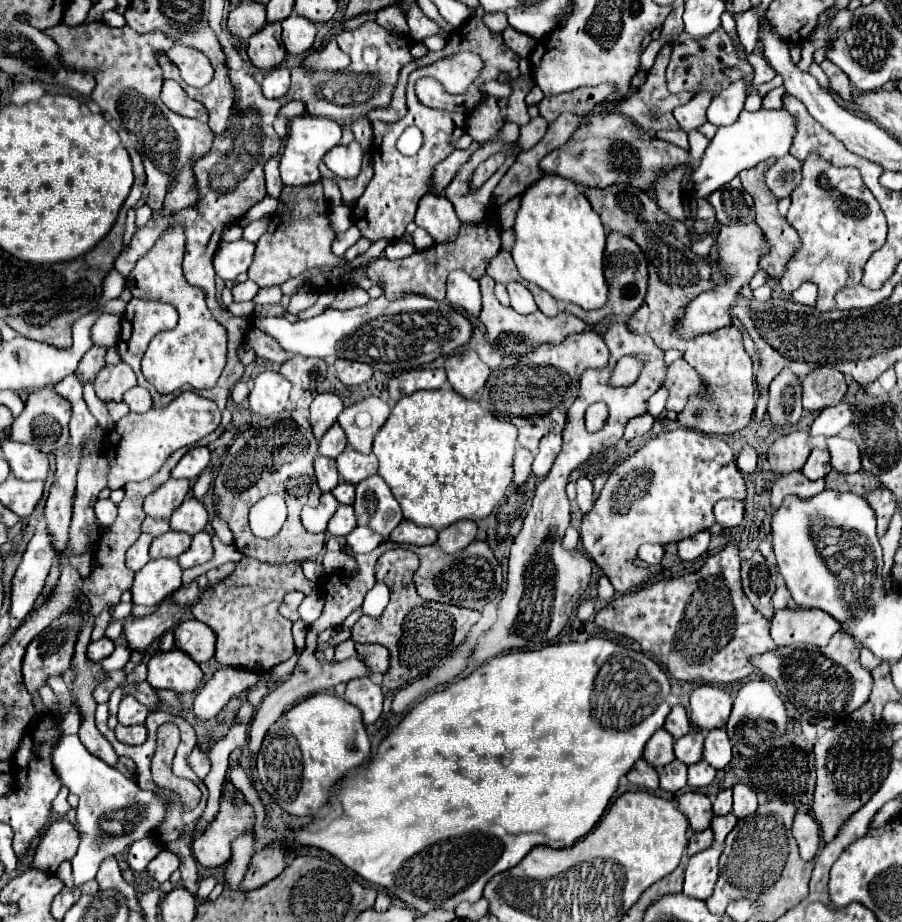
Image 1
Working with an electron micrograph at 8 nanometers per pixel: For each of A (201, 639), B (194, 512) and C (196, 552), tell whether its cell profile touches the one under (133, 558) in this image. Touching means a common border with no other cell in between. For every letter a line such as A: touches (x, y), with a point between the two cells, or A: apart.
A: apart
B: apart
C: apart

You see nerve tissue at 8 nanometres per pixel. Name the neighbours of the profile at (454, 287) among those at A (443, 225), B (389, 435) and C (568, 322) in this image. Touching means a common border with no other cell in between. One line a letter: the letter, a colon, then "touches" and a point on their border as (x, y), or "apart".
A: apart
B: apart
C: touches (480, 297)

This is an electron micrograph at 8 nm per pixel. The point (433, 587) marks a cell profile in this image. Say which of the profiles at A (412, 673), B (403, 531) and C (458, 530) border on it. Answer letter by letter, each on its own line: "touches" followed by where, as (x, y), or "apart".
A: touches (427, 599)
B: touches (422, 545)
C: touches (454, 552)

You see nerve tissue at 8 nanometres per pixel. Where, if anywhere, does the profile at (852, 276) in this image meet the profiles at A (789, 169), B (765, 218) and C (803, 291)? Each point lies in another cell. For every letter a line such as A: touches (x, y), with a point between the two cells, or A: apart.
A: touches (800, 180)
B: touches (796, 250)
C: touches (814, 285)

